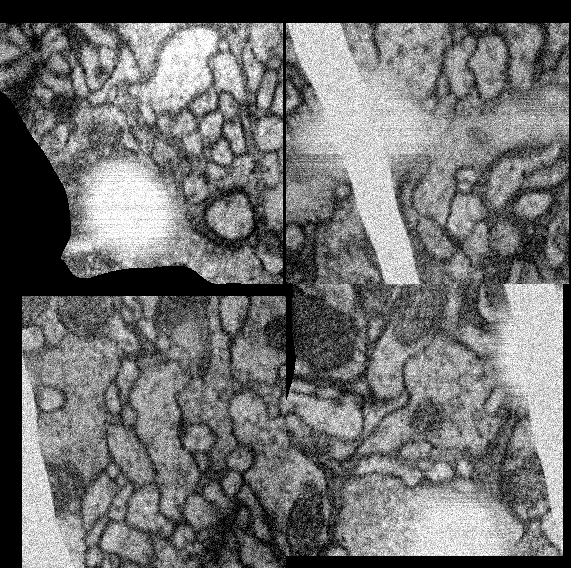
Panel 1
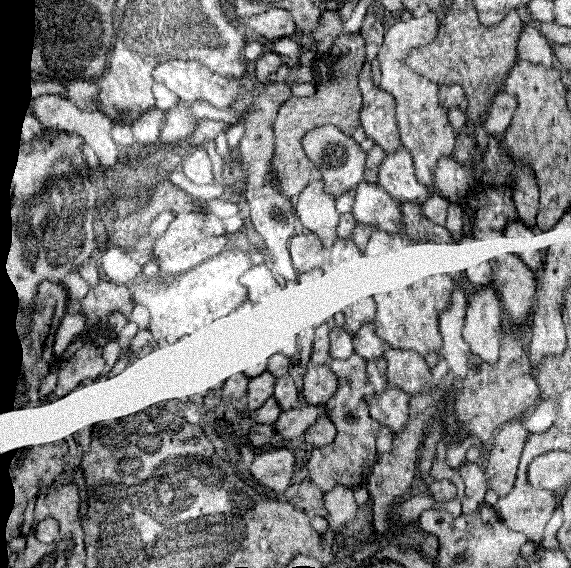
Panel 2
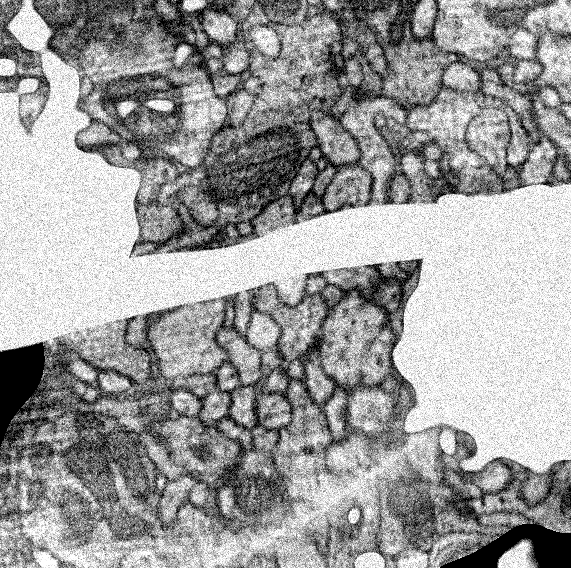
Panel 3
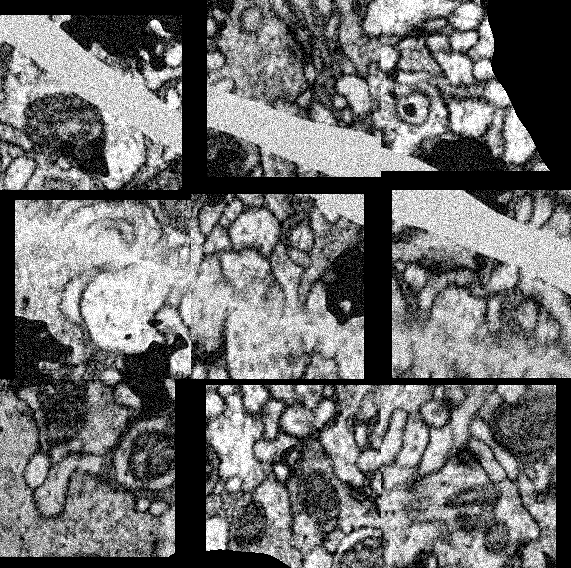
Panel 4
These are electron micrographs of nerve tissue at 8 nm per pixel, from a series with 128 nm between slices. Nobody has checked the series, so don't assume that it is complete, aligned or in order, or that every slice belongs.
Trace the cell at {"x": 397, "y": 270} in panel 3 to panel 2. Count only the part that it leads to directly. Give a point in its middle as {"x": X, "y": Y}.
{"x": 424, "y": 126}

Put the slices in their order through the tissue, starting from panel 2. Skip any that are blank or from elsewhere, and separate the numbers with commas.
2, 1, 3, 4

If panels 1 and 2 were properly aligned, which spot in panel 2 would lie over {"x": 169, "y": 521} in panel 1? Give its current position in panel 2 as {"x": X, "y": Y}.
{"x": 423, "y": 195}

